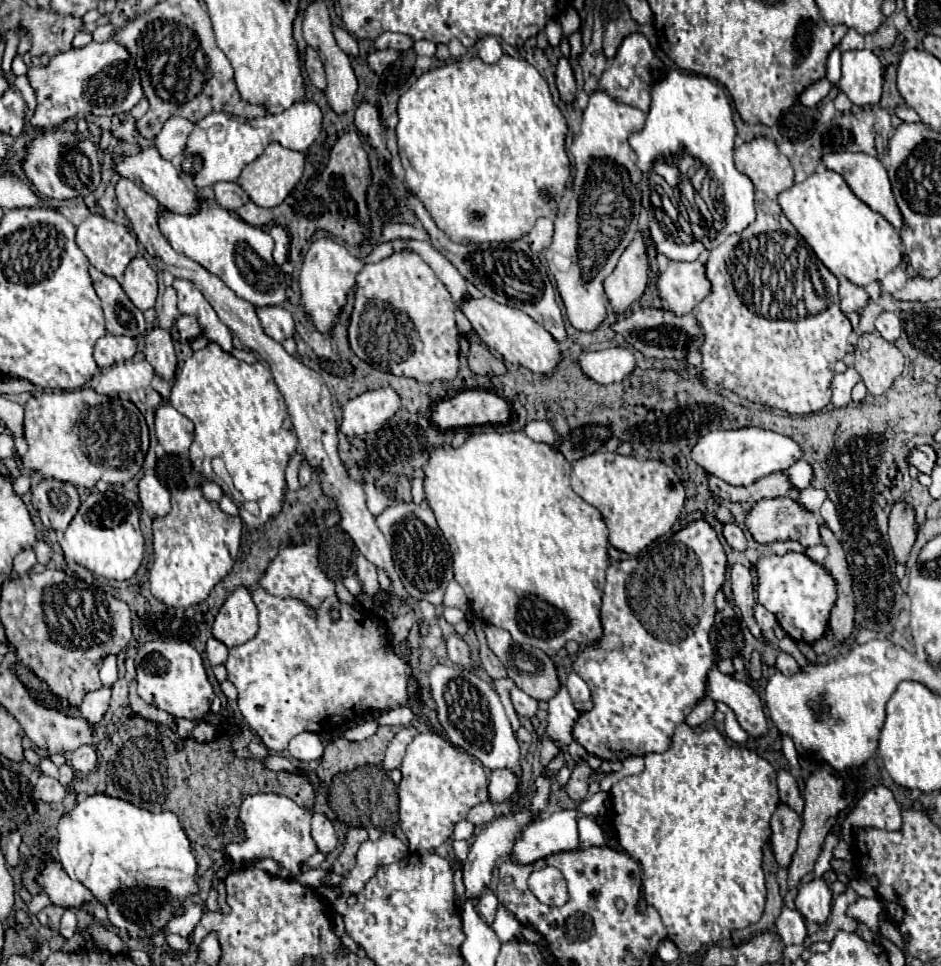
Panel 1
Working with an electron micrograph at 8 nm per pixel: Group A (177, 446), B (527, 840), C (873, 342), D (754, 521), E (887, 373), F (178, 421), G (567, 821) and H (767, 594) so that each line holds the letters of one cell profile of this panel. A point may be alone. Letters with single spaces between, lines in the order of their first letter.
A F
B G
C E
D
H

